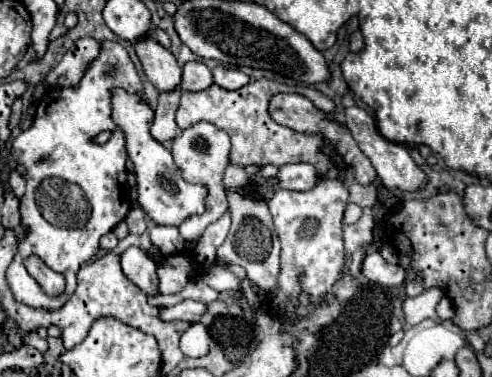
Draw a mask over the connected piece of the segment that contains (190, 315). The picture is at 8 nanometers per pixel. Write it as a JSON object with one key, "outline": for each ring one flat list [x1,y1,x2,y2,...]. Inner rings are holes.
{"outline":[[182,301,170,309,162,309,160,317,162,319,184,319,190,323,198,323,202,319,202,315,208,311,208,305,202,301]]}

